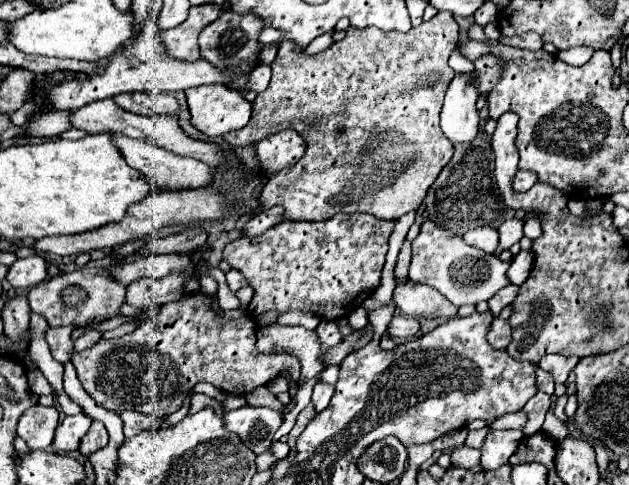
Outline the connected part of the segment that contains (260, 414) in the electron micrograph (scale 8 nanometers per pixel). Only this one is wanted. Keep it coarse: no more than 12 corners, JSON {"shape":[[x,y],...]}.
{"shape":[[249,404],[223,416],[255,454],[269,450],[283,418]]}

